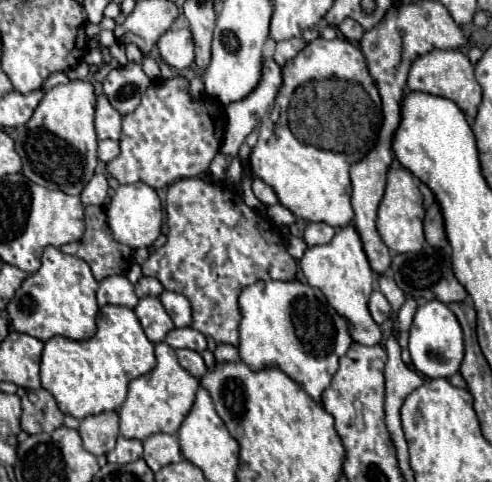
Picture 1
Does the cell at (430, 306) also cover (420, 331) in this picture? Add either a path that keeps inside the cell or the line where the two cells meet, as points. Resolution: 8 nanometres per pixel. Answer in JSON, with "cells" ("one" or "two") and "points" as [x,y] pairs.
{"cells":"one","points":[[427,321]]}

